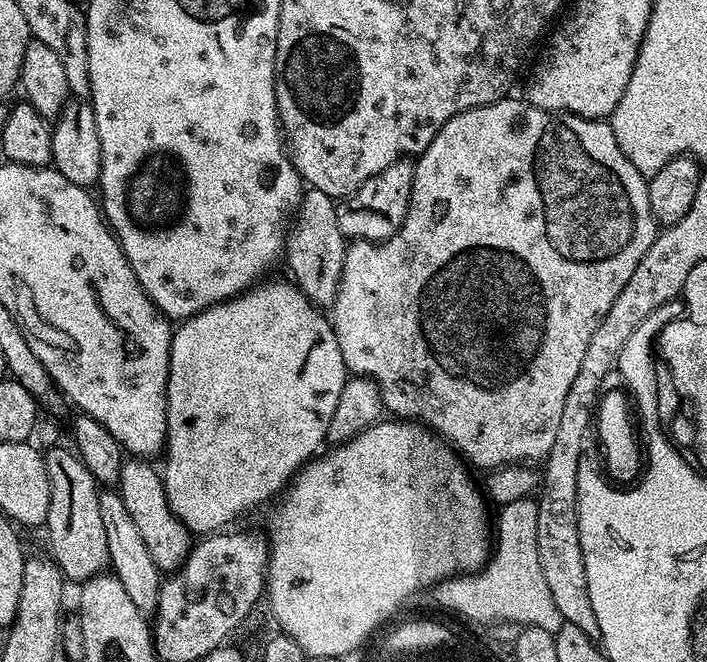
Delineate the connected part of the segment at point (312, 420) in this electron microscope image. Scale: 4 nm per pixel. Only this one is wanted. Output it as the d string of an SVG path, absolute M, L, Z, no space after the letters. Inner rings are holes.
M265 279L234 298L218 302L196 316L191 316L190 319L183 321L172 334L172 349L168 359L168 385L166 386L168 417L162 453L162 461L164 460L162 475L170 510L193 534L215 534L225 526L231 525L228 523L238 519L243 512L266 503L271 496L279 497L287 489L292 477L325 447L328 427L334 418L334 410L338 406L338 397L342 394L342 386L350 378L350 373L342 362L342 350L338 350L338 338L332 329L331 319L315 304L311 304L306 294L297 288L295 283L287 279L286 281L272 279Z

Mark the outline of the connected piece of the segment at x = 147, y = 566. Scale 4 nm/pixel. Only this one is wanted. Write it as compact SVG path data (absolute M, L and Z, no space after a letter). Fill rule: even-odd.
M104 490L98 498L98 510L102 518L102 527L106 529L111 575L120 579L122 586L126 586L130 602L134 602L134 606L138 606L140 612L155 613L156 603L160 597L162 573L154 558L150 558L150 550L146 550L146 542L142 539L142 533L138 531L134 518L130 518L130 513L126 511L126 502L122 502L119 491Z

